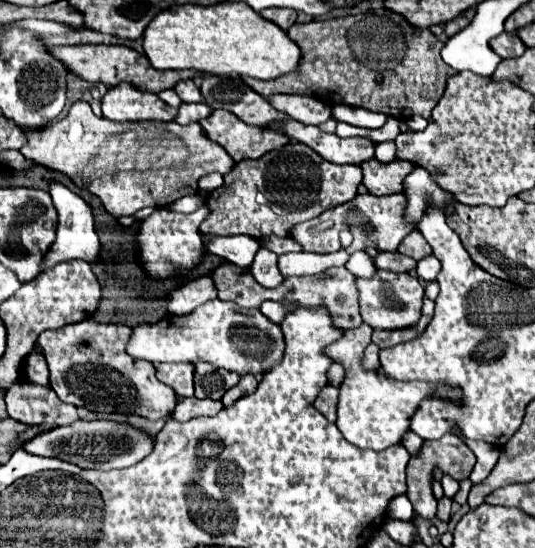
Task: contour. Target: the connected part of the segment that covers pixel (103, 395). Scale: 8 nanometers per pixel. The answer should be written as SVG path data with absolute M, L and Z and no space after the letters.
M90 317L86 321L42 333L36 341L36 349L42 349L50 369L50 387L64 403L86 407L96 413L124 411L158 421L170 415L176 407L176 393L156 379L156 369L150 361L134 359L124 351L128 339L130 327L104 325Z

